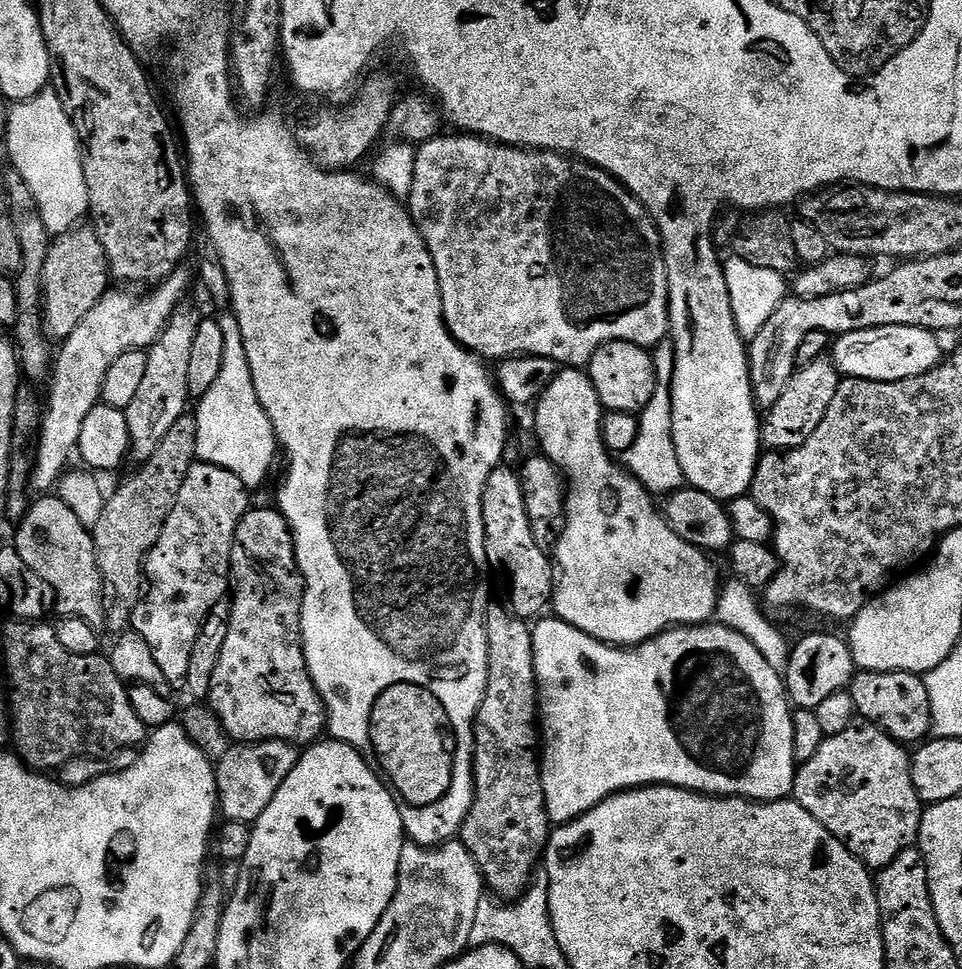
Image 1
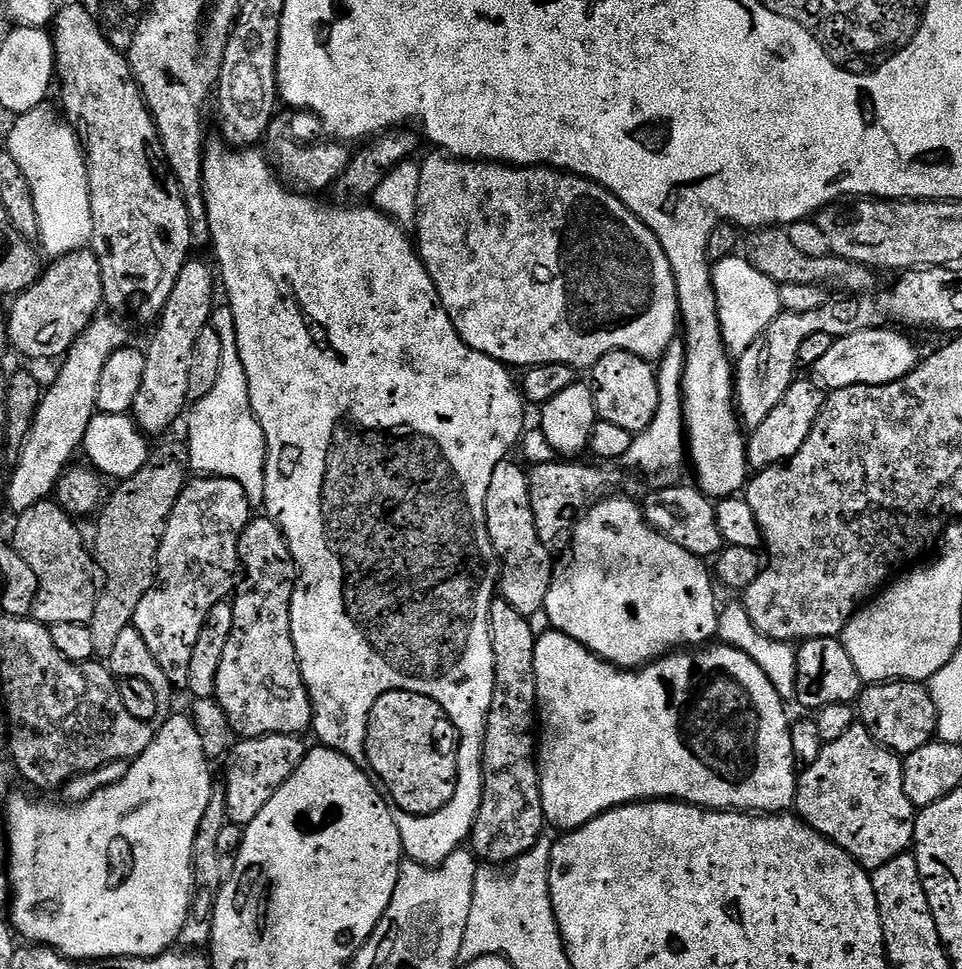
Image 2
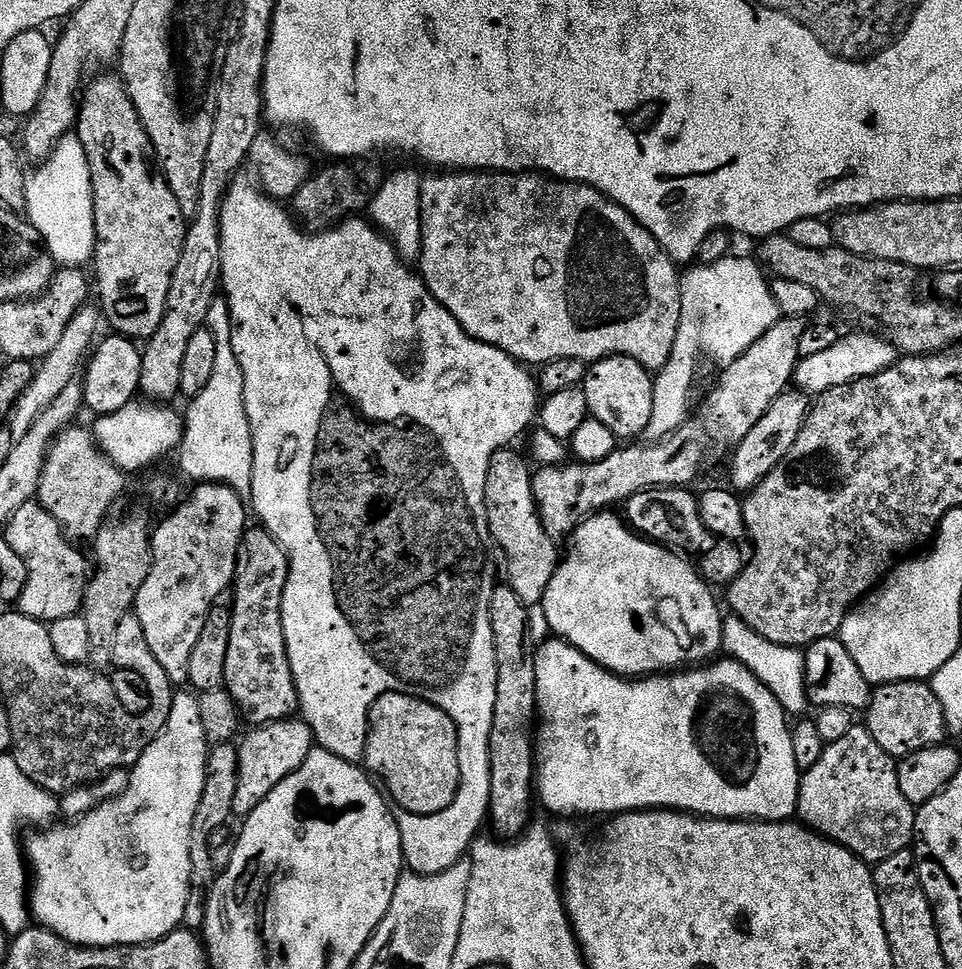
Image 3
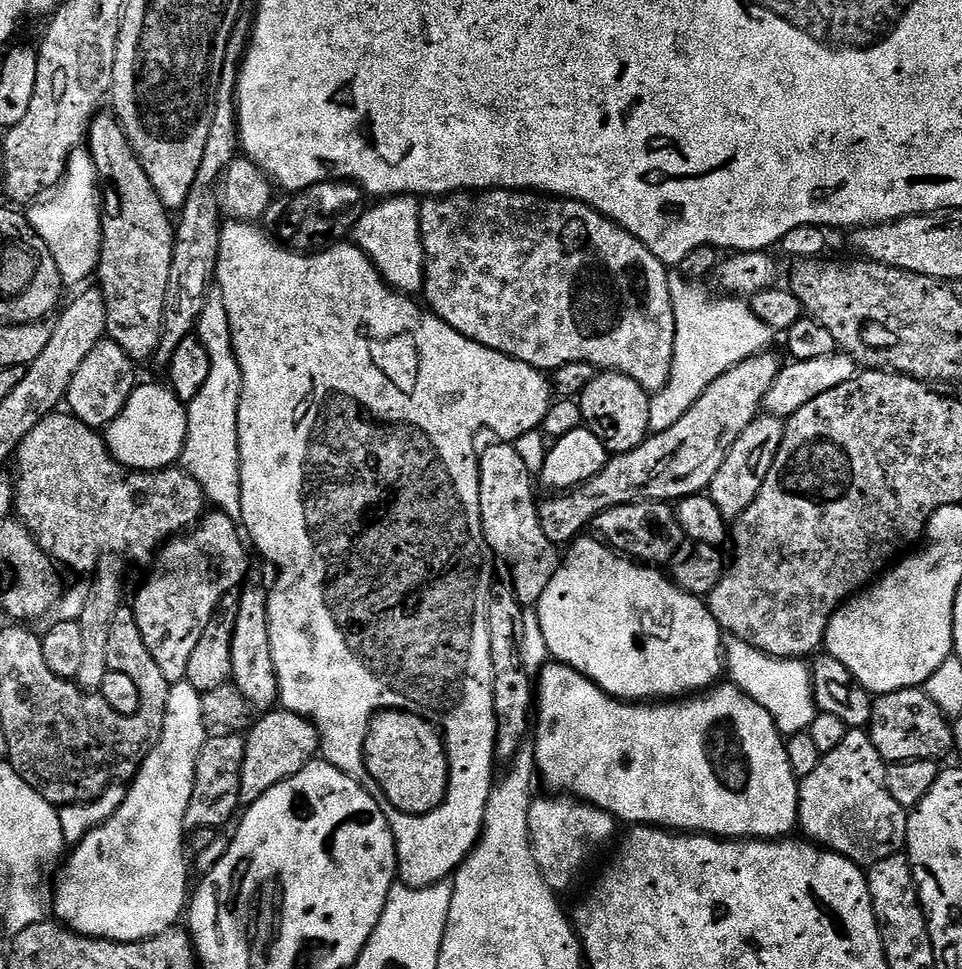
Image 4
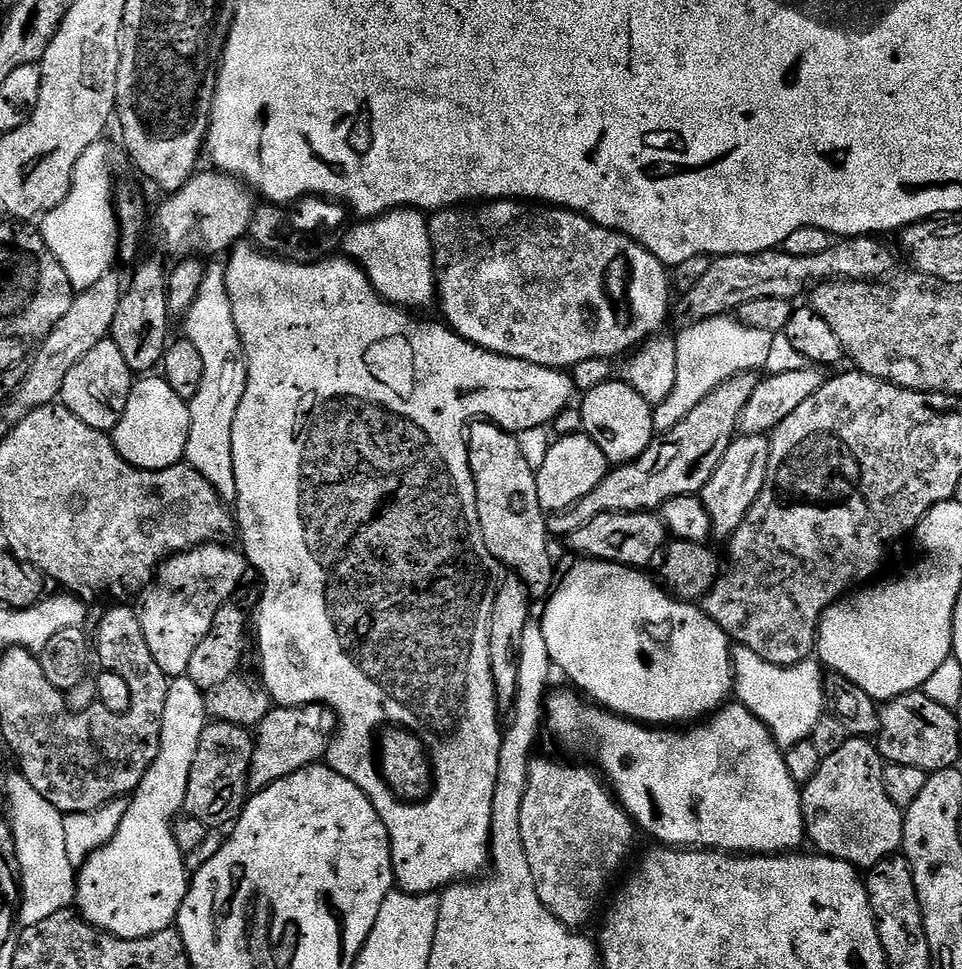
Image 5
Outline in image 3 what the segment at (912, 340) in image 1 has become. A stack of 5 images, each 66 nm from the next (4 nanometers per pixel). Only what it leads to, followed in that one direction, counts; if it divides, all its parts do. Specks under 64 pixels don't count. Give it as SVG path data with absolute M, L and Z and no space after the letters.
M860 334L864 336L848 336L837 338L830 350L822 354L810 354L803 357L796 365L794 384L801 393L812 398L819 398L823 392L834 390L838 386L853 384L856 380L865 380L867 376L878 376L887 372L897 363L896 347L876 334Z

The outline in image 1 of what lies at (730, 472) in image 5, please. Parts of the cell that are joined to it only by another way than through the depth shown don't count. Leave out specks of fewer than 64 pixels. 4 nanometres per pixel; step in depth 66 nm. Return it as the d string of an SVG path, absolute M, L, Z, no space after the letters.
M823 356L810 362L809 366L793 371L791 379L778 402L768 410L762 422L760 439L765 449L773 452L790 452L802 446L826 416L826 411L834 400L841 376L829 357Z

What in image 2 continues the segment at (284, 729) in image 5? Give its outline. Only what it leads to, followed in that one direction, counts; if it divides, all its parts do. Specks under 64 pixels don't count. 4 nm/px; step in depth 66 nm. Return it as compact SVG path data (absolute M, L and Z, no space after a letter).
M270 734L249 740L241 739L228 749L223 761L225 764L222 787L226 794L228 818L233 825L247 826L254 822L254 818L258 818L262 806L266 806L266 802L274 798L276 791L291 778L294 770L298 770L298 766L304 761L304 742L299 736Z

